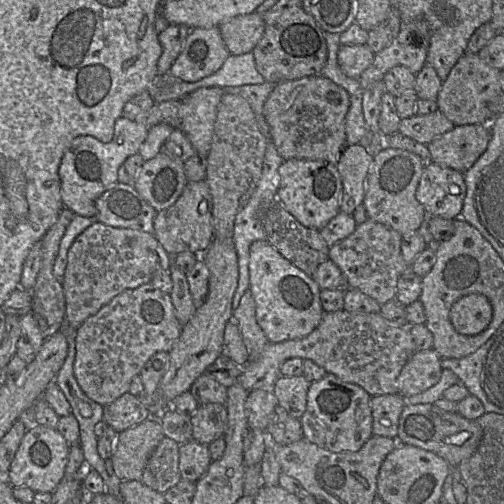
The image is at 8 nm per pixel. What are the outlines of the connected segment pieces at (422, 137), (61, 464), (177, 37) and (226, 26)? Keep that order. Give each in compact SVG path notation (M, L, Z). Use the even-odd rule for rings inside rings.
M436 110L426 115L413 115L400 121L398 132L423 144L451 130L454 124Z
M34 425L28 427L8 473L12 487L26 487L35 493L53 493L65 477L70 445L56 428Z
M170 24L165 30L158 34L162 53L157 62L157 75L169 73L191 29L193 28L189 28L183 24Z
M254 11L225 20L219 26L222 39L232 55L251 52L265 30L263 15Z

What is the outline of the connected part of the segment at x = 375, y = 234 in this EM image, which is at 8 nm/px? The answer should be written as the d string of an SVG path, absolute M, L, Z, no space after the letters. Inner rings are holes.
M367 219L358 224L350 235L329 246L328 259L341 270L346 287L357 289L382 305L395 299L398 279L410 266L401 255L401 240L399 232Z

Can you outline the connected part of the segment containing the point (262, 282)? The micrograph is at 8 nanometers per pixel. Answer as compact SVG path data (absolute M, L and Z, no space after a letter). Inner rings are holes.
M256 240L251 243L248 268L248 289L254 298L256 320L268 342L278 343L302 338L318 325L324 312L319 298L320 288L310 275L295 267L266 240Z

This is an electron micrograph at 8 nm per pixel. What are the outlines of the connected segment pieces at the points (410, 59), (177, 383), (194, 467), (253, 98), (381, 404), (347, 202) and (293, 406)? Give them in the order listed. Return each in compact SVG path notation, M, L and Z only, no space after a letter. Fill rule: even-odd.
M401 23L397 37L375 54L373 62L358 77L362 88L383 80L386 72L396 65L418 73L426 65L429 43L430 34L425 23Z
M213 239L209 247L200 254L200 259L209 271L208 293L204 303L182 327L177 342L169 351L169 364L161 380L161 389L171 402L189 391L207 367L221 355L225 326L232 319L232 299L238 282L238 261L233 239Z
M194 440L180 444L179 469L182 479L197 482L211 463L208 445Z
M265 81L261 84L250 84L250 85L240 85L234 87L220 87L223 88L224 93L232 93L242 96L246 99L257 120L259 128L263 135L271 141L270 138L270 128L264 117L263 108L266 99L275 88L276 83Z
M398 393L372 396L370 407L373 435L396 439L399 417L406 404L406 399Z
M361 144L346 145L336 163L342 190L340 212L350 214L363 202L367 173L373 156Z
M279 376L273 385L278 405L290 416L300 419L307 405L307 393L310 382L303 376Z

